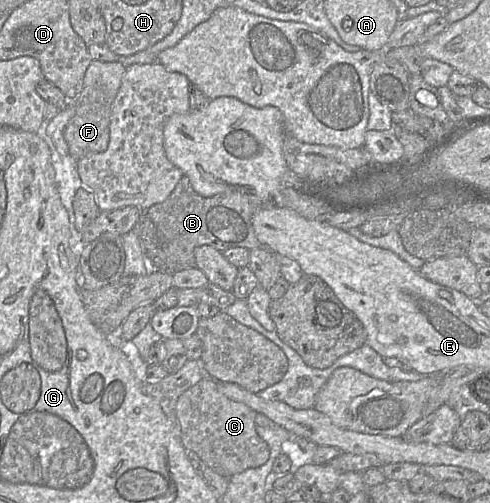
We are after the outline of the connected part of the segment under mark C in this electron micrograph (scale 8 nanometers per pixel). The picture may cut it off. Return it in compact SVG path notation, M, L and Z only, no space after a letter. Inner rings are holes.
M205 376L178 398L176 423L180 441L188 453L222 476L230 477L261 466L269 459L270 451L256 432L256 414L246 404L226 397L218 389L217 381Z

